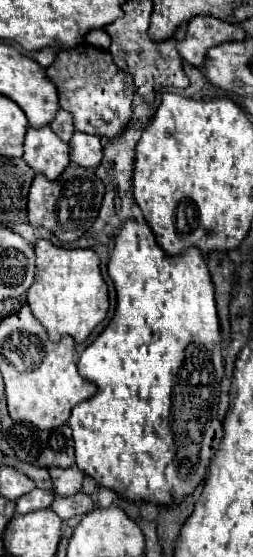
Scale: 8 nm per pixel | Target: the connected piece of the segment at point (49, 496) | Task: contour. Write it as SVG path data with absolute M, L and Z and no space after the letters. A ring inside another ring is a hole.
M34 489L16 501L16 513L32 513L38 509L46 509L46 507L50 507L52 499L54 499L52 491Z

